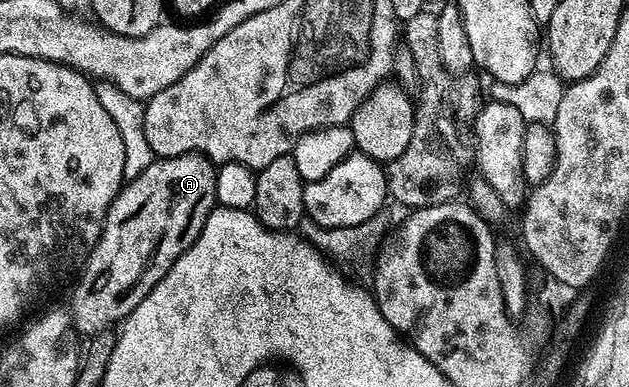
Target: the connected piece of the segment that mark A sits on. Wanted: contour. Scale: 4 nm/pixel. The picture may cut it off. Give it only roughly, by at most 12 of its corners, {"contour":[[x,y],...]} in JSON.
{"contour":[[205,155],[154,158],[80,264],[71,327],[120,324],[218,206]]}

